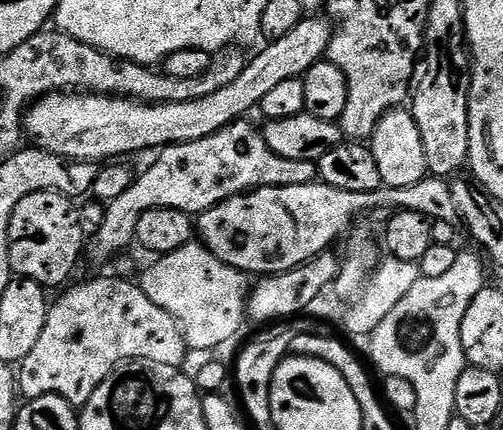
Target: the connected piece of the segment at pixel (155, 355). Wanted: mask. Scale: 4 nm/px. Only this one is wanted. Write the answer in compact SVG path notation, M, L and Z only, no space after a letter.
M100 276L97 280L88 280L85 284L76 284L60 301L53 303L48 309L48 317L46 318L46 326L42 330L42 338L38 338L34 350L30 350L30 354L26 354L26 358L21 360L18 365L18 392L25 401L34 398L42 398L43 396L60 396L66 402L70 402L73 406L83 406L86 402L90 402L90 398L94 394L94 390L98 390L98 386L102 386L102 382L115 368L130 360L149 360L150 362L158 362L166 366L174 366L180 368L183 360L190 356L188 343L184 341L184 332L180 329L180 323L166 310L162 310L162 306L154 306L154 302L150 302L150 298L146 298L146 294L140 288L139 283L128 280L119 280L116 276Z

